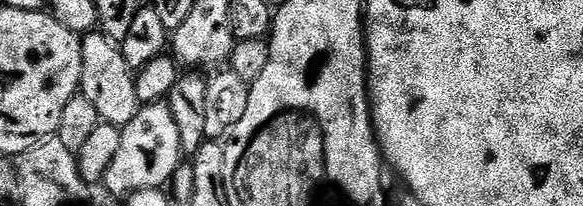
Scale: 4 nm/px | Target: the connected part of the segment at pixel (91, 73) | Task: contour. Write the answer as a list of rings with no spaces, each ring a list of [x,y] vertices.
[[[103,31],[86,33],[81,37],[83,71],[81,72],[80,96],[91,99],[102,122],[124,127],[135,119],[139,108],[135,71],[127,63],[120,44]]]

